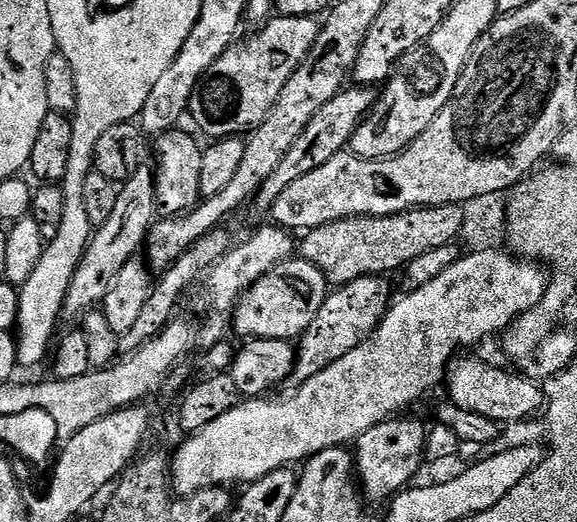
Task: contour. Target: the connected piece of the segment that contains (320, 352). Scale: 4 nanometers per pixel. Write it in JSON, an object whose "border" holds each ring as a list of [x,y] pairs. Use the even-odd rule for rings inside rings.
{"border":[[[371,274],[361,276],[355,280],[345,281],[341,286],[327,295],[324,306],[312,318],[312,326],[300,337],[300,344],[307,352],[306,360],[314,364],[315,373],[323,372],[328,366],[332,366],[337,360],[345,360],[354,352],[374,331],[379,331],[383,316],[388,311],[392,295],[389,294],[389,286],[385,279]]]}

